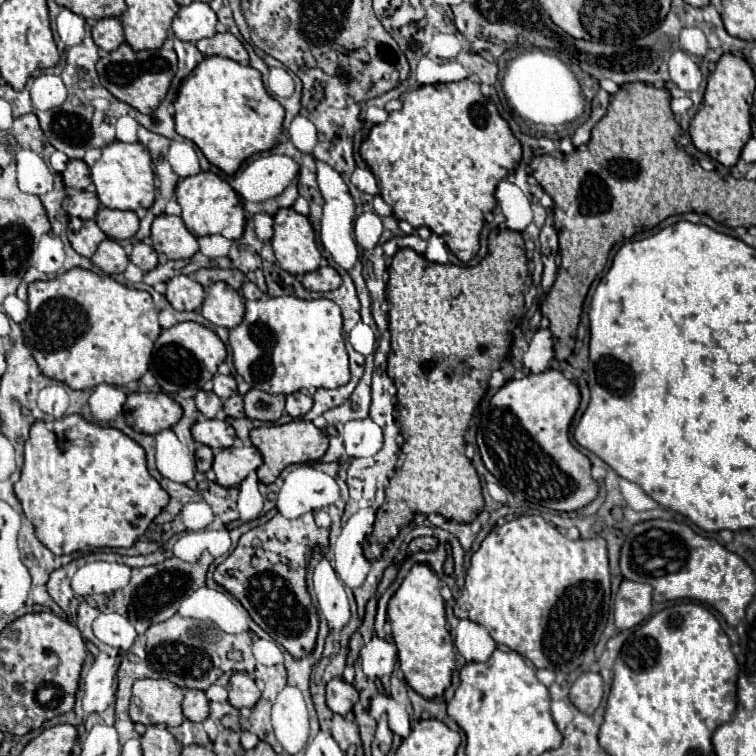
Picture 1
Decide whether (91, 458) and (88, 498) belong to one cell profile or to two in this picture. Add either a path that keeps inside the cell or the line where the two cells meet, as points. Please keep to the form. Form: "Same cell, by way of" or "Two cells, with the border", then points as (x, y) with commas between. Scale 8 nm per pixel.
Same cell, by way of (74, 467), (76, 489)

